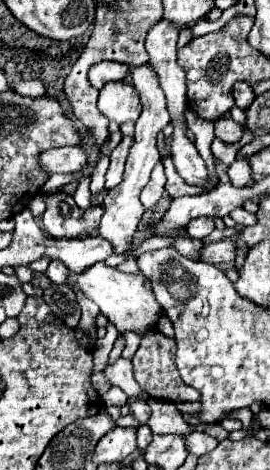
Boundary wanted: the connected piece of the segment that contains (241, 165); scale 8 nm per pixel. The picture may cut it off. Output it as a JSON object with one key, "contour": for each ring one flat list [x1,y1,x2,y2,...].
{"contour":[[237,157,229,167,229,178,233,186,245,187,252,183,251,163,249,157]]}

